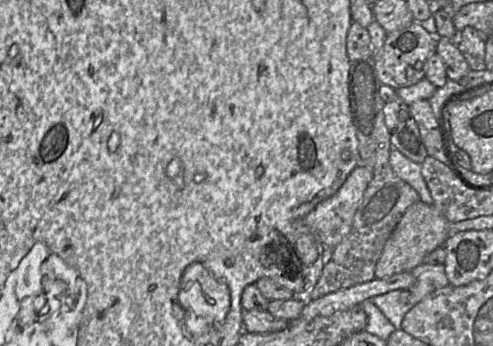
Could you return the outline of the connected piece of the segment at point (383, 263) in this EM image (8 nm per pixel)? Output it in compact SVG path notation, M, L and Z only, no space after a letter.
M418 201L411 205L388 238L375 267L375 278L388 278L394 274L412 271L424 262L426 256L444 245L449 238L449 222L433 205Z

